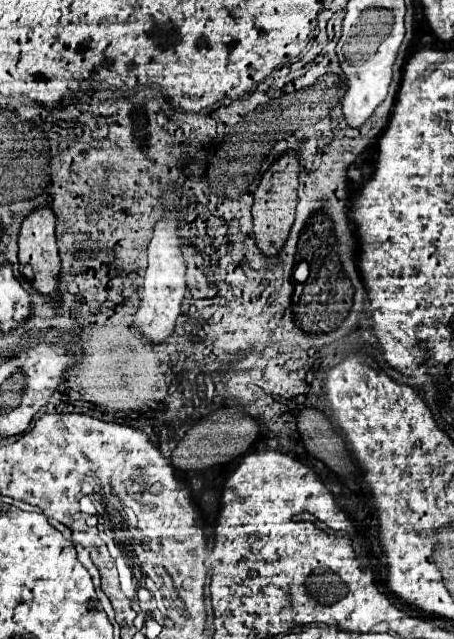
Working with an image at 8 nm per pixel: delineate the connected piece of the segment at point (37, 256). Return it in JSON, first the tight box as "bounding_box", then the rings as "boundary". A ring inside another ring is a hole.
{"bounding_box":[19,205,59,297],"boundary":[[[43,205],[33,209],[21,223],[19,233],[19,269],[21,275],[27,277],[39,293],[53,297],[57,293],[57,275],[59,275],[59,255],[55,245],[55,213],[51,205]]]}

